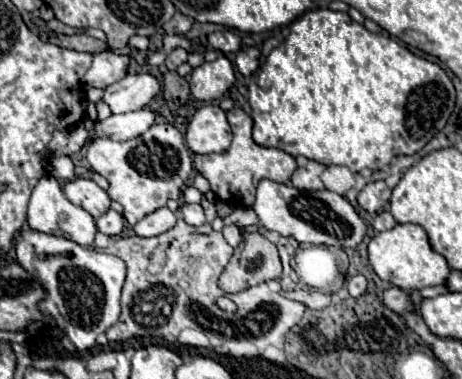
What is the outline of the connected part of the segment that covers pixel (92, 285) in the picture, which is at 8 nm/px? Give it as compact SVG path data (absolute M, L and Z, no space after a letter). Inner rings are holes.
M22 230L16 240L18 264L40 280L46 290L46 298L38 302L44 316L56 320L70 350L84 352L96 344L96 336L114 326L120 318L120 290L126 278L126 264L118 256L82 248L80 244L58 238L52 234L40 234L34 230ZM60 278L60 290L58 290Z

